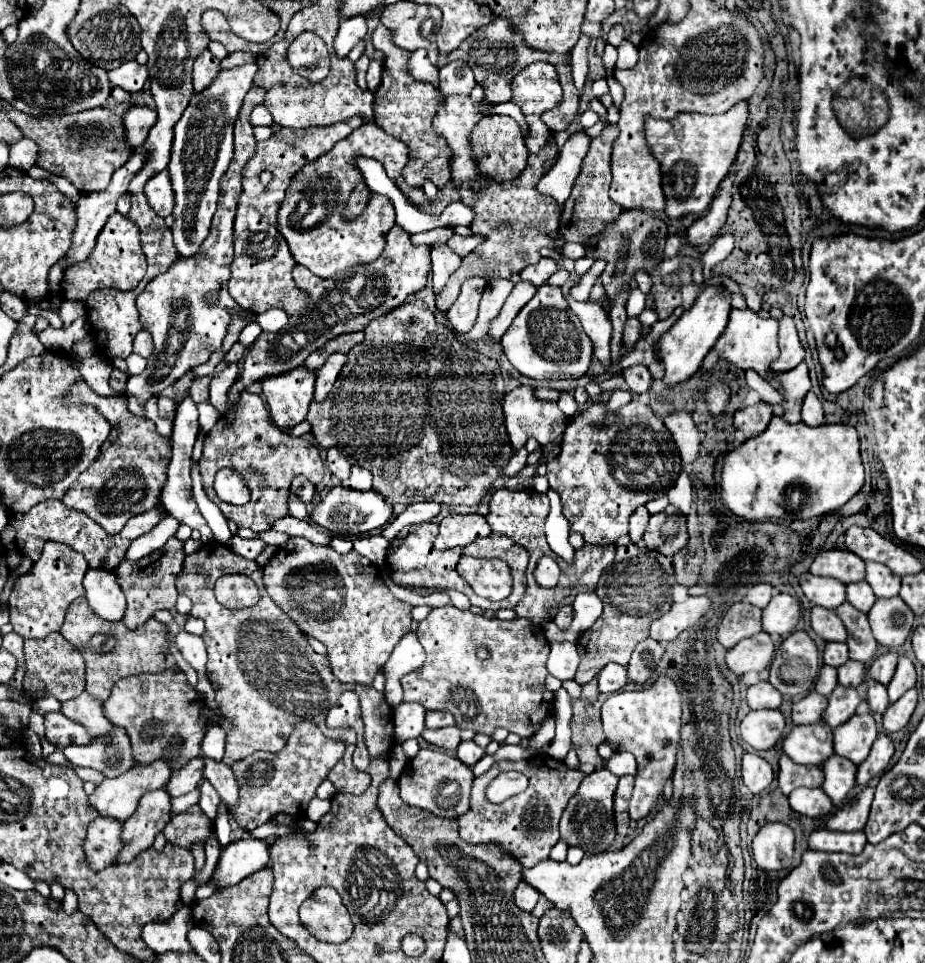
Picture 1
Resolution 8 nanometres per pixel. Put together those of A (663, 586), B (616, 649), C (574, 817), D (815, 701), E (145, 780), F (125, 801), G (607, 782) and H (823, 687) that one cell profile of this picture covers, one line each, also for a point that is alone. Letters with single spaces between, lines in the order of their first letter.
A B
C G
D
E F
H

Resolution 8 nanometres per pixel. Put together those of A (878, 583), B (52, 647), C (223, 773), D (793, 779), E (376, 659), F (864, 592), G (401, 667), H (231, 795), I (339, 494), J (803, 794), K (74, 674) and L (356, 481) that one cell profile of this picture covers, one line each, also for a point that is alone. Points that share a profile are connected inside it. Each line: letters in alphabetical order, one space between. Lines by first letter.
A
B K
C H
D
E
F
G
I
J
L

